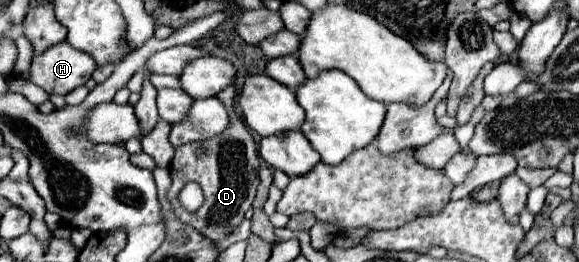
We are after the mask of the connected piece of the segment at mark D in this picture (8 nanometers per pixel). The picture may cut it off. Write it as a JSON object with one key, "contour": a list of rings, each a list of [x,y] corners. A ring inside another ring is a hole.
{"contour":[[[227,86],[223,88],[215,98],[221,100],[221,104],[225,106],[227,114],[229,114],[229,124],[227,128],[209,138],[209,140],[201,140],[201,142],[189,142],[183,144],[175,150],[175,156],[169,164],[169,172],[173,178],[173,184],[169,188],[169,202],[173,204],[173,210],[177,214],[177,218],[189,226],[193,226],[199,234],[203,234],[205,238],[219,242],[225,240],[245,218],[245,212],[251,208],[253,198],[255,198],[255,190],[259,184],[259,154],[257,154],[257,144],[253,134],[249,132],[249,128],[243,124],[243,120],[239,118],[237,110],[235,110],[235,86]],[[187,182],[197,182],[203,190],[205,202],[197,212],[189,212],[185,208],[181,208],[179,202],[179,192],[181,186],[185,186]]]}

